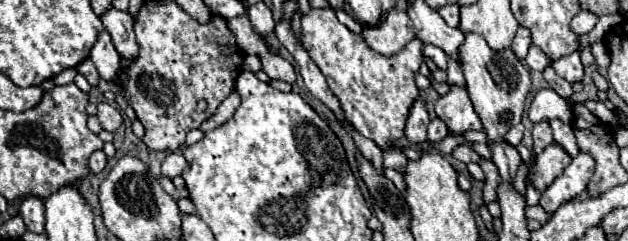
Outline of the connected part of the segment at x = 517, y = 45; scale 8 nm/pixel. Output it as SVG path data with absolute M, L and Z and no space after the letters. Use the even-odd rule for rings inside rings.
M520 26L520 28L518 28L518 32L516 32L516 36L514 36L514 42L512 42L512 46L510 46L510 48L514 50L514 54L516 54L520 60L524 60L524 54L528 54L530 44L532 44L530 30L528 30L528 28L524 28L524 26Z

